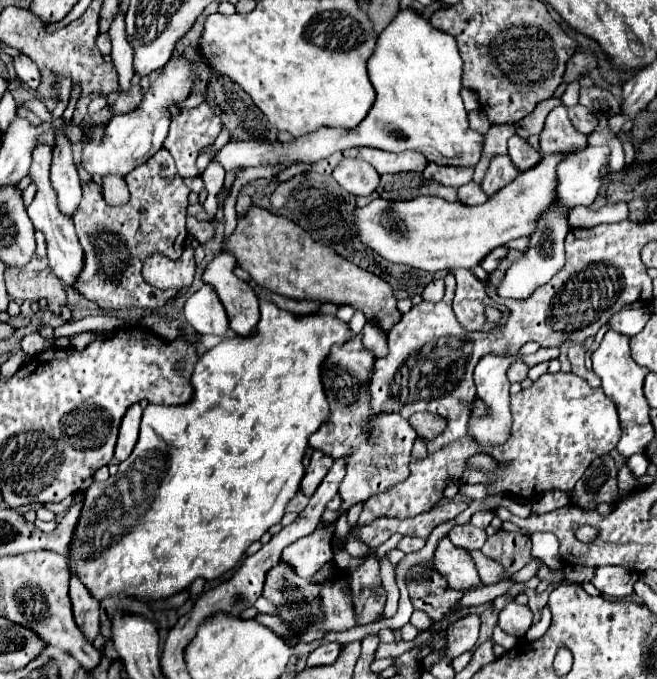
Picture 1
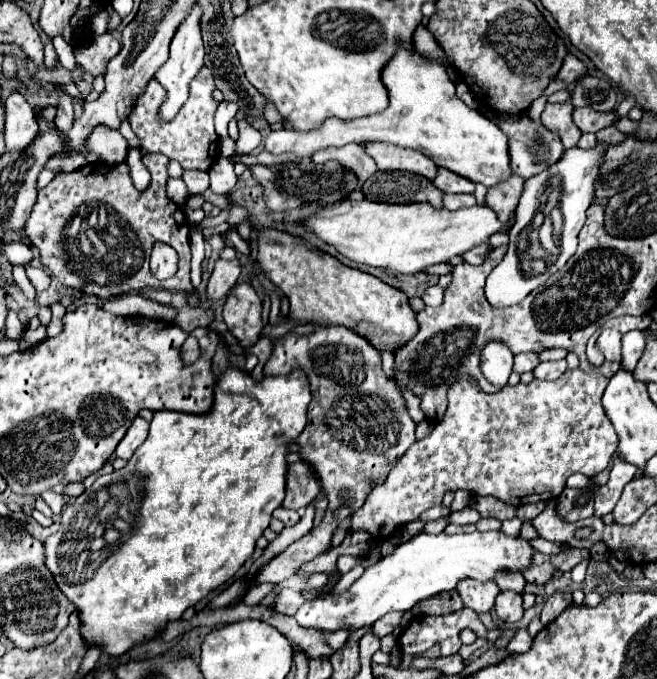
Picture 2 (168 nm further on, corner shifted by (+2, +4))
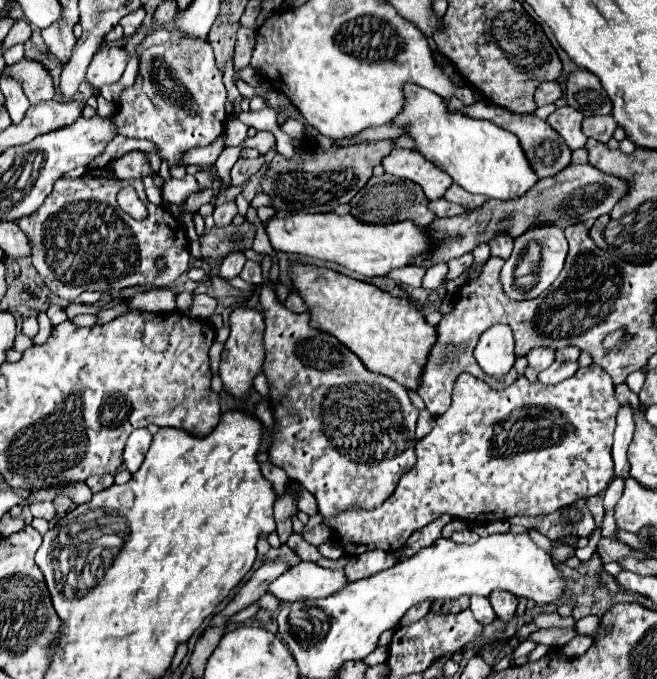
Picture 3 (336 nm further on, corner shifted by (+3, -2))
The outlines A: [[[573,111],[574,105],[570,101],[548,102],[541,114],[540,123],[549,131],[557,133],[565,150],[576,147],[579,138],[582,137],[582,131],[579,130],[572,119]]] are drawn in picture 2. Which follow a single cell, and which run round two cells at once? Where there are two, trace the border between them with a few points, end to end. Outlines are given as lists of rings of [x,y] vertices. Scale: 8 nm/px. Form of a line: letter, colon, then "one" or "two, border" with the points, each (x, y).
A: one

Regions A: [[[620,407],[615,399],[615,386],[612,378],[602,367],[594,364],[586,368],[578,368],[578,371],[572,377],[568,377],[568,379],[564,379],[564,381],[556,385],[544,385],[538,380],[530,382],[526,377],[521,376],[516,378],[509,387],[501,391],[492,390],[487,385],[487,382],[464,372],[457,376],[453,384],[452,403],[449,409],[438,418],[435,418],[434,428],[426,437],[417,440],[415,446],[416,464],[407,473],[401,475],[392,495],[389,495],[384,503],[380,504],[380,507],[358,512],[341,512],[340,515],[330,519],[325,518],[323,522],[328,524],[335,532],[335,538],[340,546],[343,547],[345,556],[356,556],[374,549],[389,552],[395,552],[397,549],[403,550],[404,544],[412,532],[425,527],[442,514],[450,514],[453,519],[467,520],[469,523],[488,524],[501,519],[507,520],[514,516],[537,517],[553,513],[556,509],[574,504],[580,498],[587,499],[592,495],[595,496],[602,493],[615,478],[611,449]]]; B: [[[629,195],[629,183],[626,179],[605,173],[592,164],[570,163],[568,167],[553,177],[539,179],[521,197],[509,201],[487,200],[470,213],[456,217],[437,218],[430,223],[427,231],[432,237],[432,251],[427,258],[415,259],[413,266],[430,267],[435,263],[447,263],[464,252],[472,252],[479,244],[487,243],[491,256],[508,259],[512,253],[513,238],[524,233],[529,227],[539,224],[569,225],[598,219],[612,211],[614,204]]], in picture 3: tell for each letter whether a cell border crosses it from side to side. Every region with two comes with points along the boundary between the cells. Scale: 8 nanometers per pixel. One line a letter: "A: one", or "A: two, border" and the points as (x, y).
A: one
B: two, border (512, 238), (505, 231), (496, 231), (487, 240), (487, 243)

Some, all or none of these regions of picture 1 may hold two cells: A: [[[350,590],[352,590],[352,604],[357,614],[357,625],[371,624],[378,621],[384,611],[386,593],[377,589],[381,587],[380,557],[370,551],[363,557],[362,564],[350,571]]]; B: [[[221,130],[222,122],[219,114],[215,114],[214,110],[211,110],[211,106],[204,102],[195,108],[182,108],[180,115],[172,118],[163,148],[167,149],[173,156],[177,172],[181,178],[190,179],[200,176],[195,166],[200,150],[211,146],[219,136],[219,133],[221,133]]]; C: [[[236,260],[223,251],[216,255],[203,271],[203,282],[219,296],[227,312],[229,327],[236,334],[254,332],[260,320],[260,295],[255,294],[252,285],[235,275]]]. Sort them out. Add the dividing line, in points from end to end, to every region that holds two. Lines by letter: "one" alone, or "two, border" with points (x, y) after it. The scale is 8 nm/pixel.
A: one
B: one
C: one

